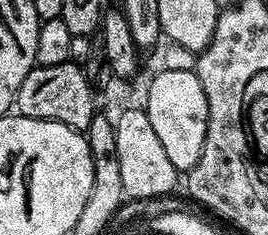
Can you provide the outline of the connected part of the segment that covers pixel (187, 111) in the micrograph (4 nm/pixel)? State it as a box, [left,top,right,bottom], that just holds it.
[146,68,208,173]

